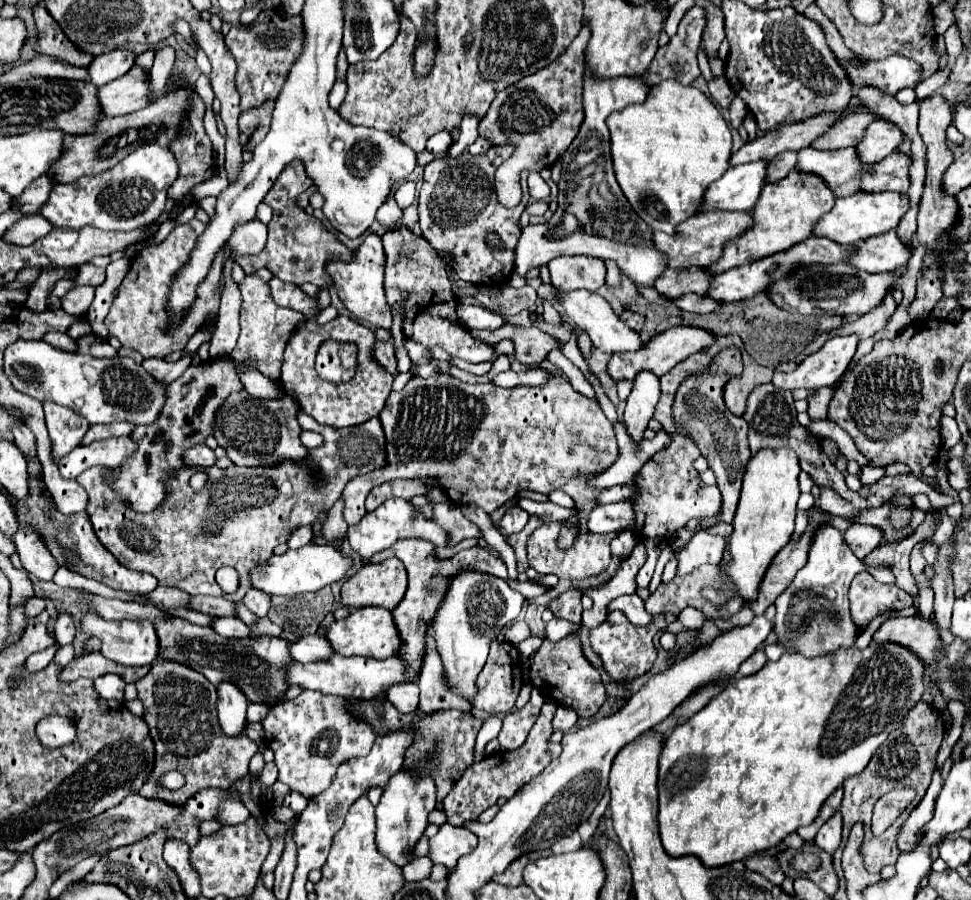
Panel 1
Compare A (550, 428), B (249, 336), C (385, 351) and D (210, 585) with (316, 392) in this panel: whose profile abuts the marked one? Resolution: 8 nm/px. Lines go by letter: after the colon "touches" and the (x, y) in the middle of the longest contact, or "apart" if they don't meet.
A: touches (384, 403)
B: touches (283, 357)
C: touches (380, 363)
D: touches (332, 426)

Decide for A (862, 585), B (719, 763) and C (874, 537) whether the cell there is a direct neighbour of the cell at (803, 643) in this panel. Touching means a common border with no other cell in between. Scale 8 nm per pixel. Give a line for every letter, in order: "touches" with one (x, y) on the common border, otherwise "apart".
A: touches (849, 599)
B: touches (822, 654)
C: touches (851, 548)

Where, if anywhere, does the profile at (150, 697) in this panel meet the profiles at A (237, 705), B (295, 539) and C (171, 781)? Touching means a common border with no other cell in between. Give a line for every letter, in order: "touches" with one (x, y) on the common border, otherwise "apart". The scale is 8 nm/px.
A: touches (217, 719)
B: apart
C: touches (167, 788)

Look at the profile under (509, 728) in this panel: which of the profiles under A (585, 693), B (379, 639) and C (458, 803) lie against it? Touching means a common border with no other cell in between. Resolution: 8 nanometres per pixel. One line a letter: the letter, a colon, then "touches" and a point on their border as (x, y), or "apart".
A: touches (540, 693)
B: apart
C: touches (528, 732)

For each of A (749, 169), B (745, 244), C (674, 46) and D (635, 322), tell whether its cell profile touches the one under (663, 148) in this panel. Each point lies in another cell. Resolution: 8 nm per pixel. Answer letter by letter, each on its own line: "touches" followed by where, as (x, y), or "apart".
A: touches (710, 184)
B: apart
C: touches (671, 79)
D: apart

